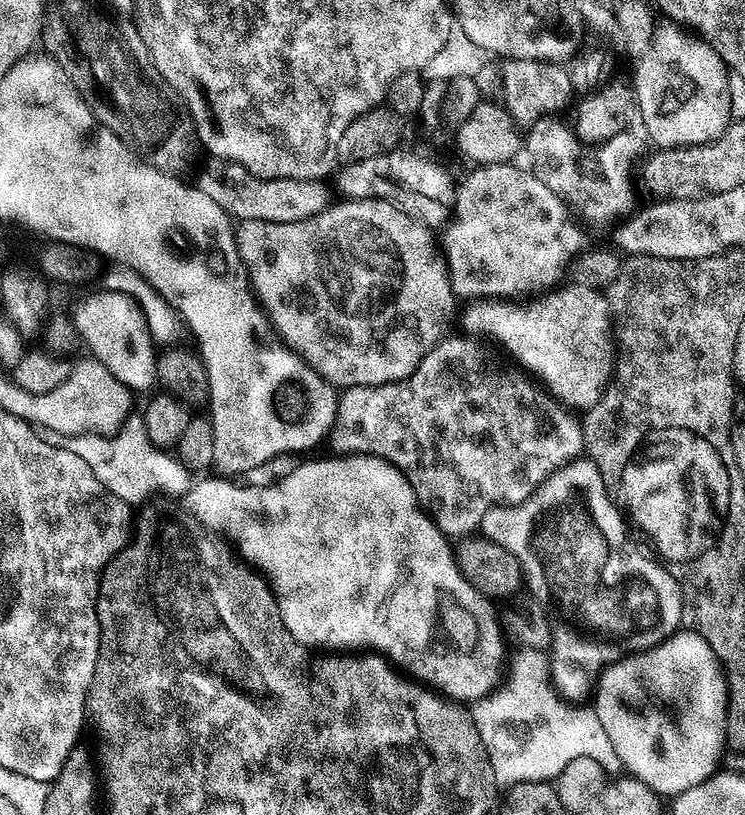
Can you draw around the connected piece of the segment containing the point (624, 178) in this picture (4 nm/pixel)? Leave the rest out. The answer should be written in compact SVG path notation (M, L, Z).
M545 118L527 129L526 152L532 155L531 171L543 184L550 186L550 190L558 194L558 198L562 198L577 217L585 216L598 224L627 217L633 211L629 196L628 160L634 159L640 152L641 133L629 130L614 134L614 138L589 147L588 157L584 160L585 141L571 123L563 124L558 119Z

